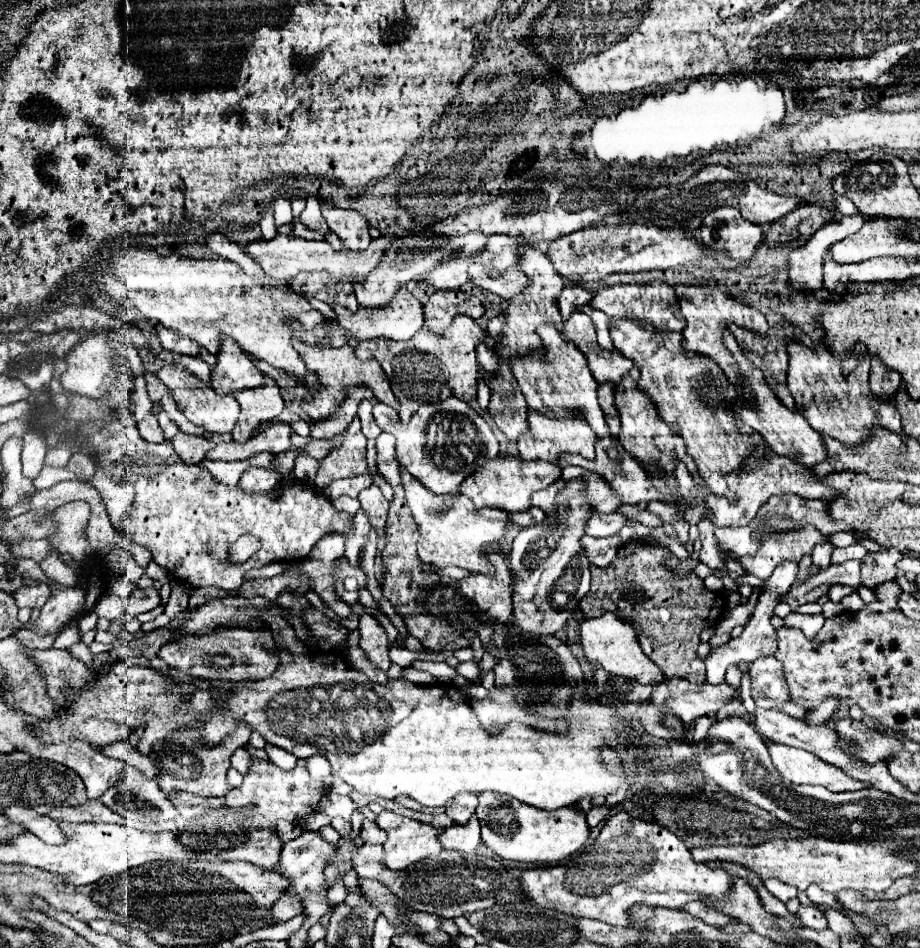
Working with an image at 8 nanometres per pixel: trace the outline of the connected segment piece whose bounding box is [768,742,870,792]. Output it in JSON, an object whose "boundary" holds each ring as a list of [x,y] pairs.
{"boundary":[[[770,742],[768,752],[770,752],[772,762],[778,768],[780,776],[790,780],[792,784],[824,786],[830,792],[857,791],[870,787],[869,783],[850,780],[848,776],[844,776],[842,770],[822,762],[818,756],[814,756],[806,750]]]}

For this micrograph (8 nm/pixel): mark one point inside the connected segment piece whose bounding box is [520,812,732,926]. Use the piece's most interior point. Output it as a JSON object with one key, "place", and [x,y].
{"place":[633,861]}

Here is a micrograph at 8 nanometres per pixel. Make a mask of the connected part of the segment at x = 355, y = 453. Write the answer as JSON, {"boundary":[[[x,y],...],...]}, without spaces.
{"boundary":[[[354,418],[352,424],[344,432],[342,446],[332,450],[324,460],[320,460],[320,468],[316,472],[314,484],[320,490],[326,490],[332,480],[360,474],[368,468],[366,464],[366,436],[360,430],[360,420]]]}

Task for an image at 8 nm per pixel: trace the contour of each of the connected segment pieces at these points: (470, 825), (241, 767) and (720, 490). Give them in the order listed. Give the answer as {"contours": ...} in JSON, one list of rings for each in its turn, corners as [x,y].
{"contours":[[[[472,816],[466,824],[454,824],[440,834],[440,844],[458,852],[474,852],[480,842],[480,822],[476,816]]],[[[238,748],[232,756],[232,766],[240,772],[240,774],[246,774],[248,768],[250,768],[250,754],[246,748]]],[[[704,476],[704,480],[706,480],[706,484],[708,484],[708,488],[714,492],[714,494],[718,494],[718,496],[726,496],[728,500],[736,500],[736,496],[726,488],[726,484],[724,484],[724,476]]]]}

